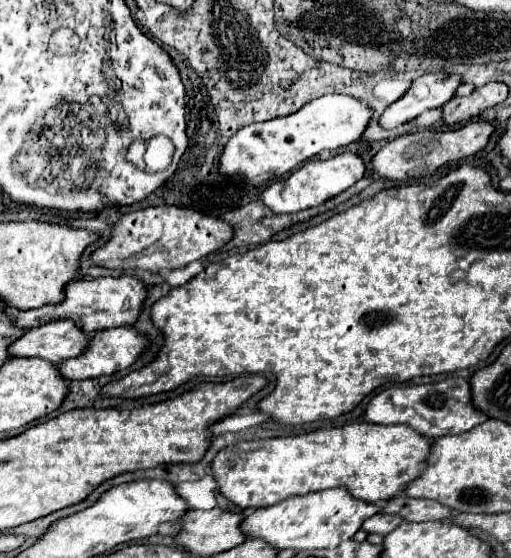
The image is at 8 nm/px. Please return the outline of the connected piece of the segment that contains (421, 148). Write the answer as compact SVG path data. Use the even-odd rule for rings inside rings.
M478 120L478 122L466 124L458 130L448 130L448 132L422 130L422 132L406 134L406 136L386 142L372 158L372 166L374 166L374 172L386 180L408 180L408 178L428 176L448 162L462 160L466 156L480 152L486 146L492 132L494 132L494 128L488 122Z

